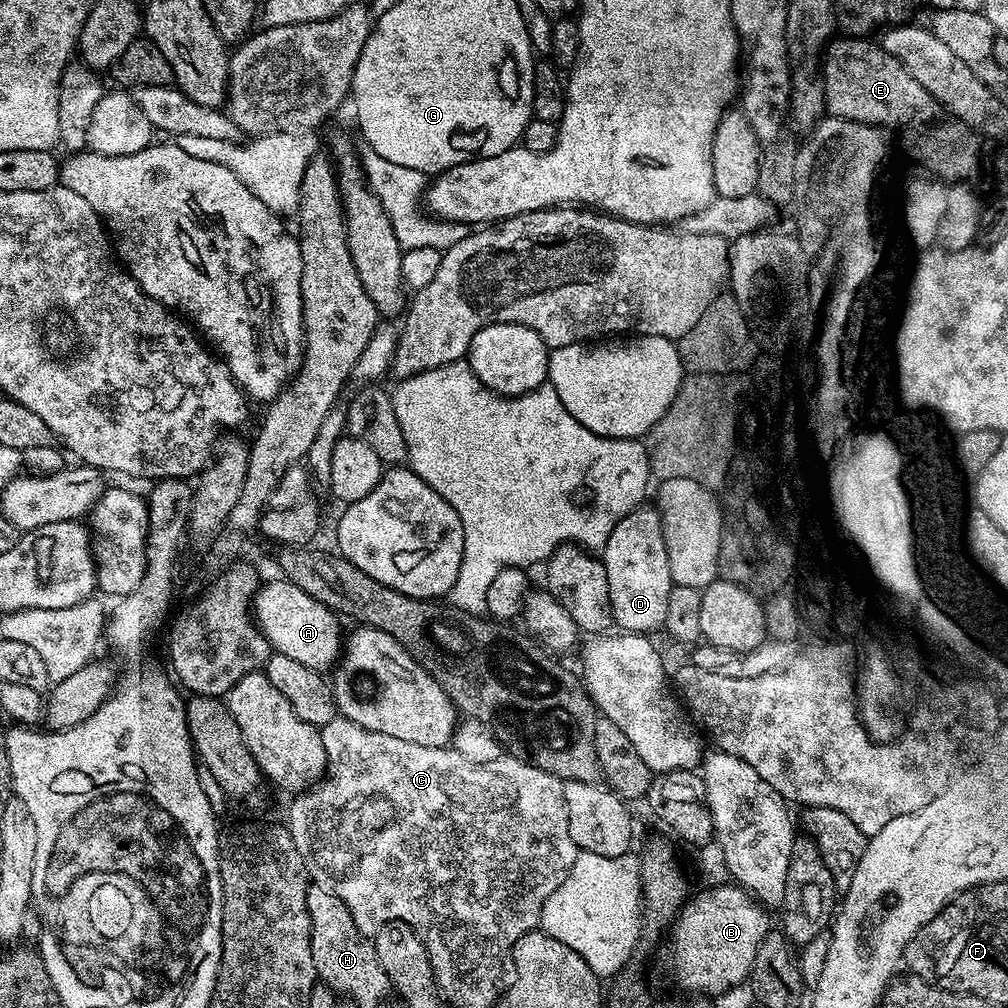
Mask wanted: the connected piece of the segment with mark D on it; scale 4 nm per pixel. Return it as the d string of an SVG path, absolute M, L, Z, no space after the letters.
M641 506L626 514L626 518L622 518L618 526L614 526L606 546L602 549L602 559L606 570L606 582L610 586L610 606L615 627L625 633L641 634L652 634L655 628L663 629L666 602L669 601L673 583L664 550L664 539L660 533L660 518L655 507Z

